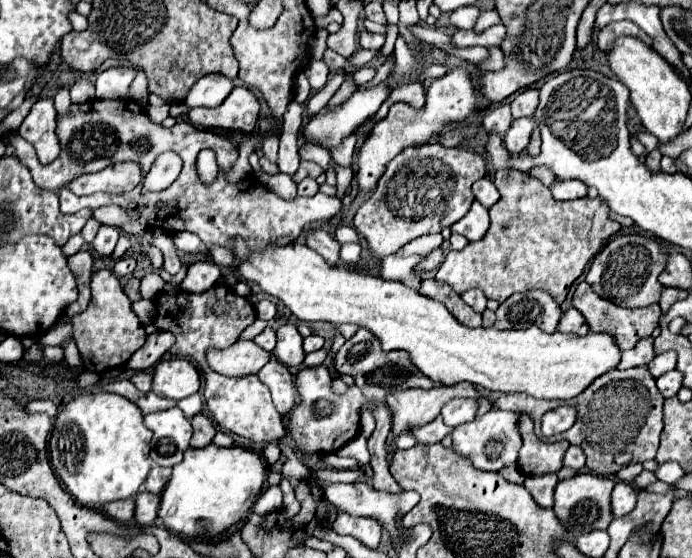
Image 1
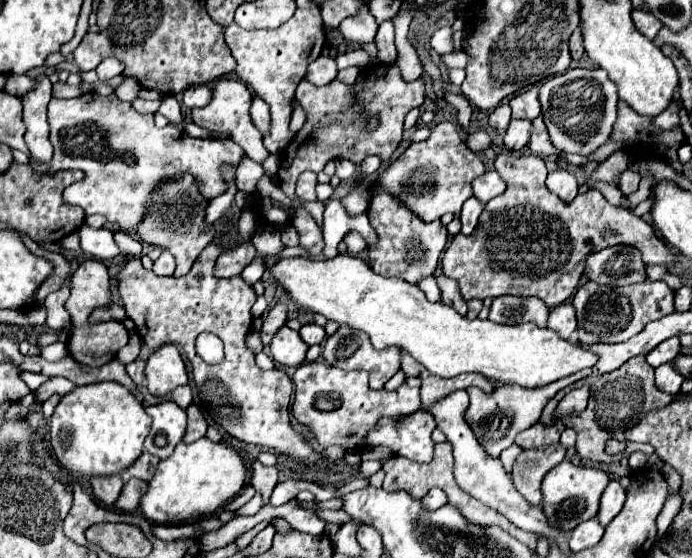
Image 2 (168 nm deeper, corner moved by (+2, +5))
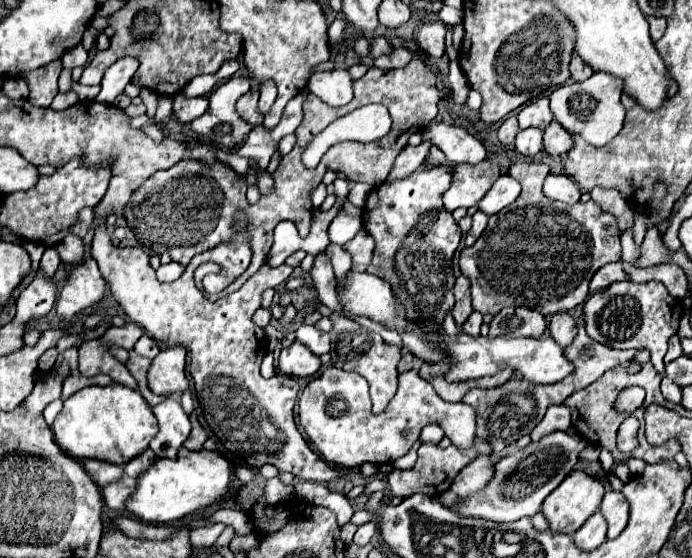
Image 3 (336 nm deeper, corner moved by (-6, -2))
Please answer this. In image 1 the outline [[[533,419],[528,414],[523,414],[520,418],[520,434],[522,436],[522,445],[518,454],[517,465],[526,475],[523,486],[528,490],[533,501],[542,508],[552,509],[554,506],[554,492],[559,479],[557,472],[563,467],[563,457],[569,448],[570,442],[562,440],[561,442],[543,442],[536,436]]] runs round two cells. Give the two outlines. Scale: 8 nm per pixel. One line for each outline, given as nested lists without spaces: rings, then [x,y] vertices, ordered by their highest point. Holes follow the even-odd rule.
[[[528,414],[520,418],[522,445],[517,465],[525,475],[557,473],[563,467],[563,457],[570,442],[543,442],[536,436],[533,419]]]
[[[557,473],[541,475],[526,475],[523,486],[528,490],[533,501],[542,508],[552,509],[554,506],[554,492],[559,483]]]

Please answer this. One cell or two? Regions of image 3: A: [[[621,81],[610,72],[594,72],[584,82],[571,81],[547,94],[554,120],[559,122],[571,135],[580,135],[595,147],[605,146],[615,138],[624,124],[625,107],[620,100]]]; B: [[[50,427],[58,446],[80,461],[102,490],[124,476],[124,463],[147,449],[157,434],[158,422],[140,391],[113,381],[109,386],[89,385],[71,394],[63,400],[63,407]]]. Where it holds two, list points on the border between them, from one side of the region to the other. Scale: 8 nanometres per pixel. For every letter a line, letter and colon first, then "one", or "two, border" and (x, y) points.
A: one
B: two, border (81, 462), (84, 459), (94, 458), (123, 465)

